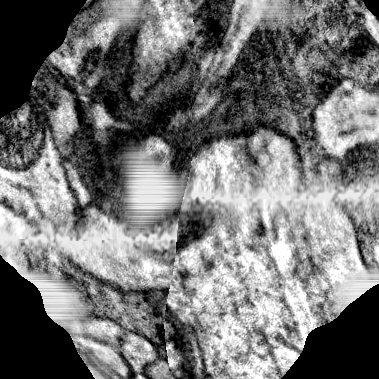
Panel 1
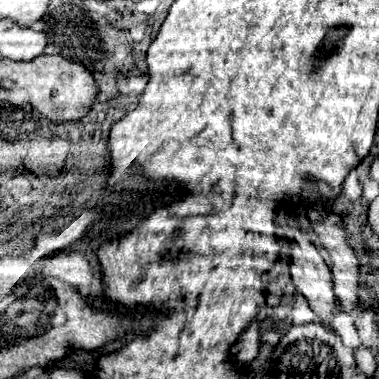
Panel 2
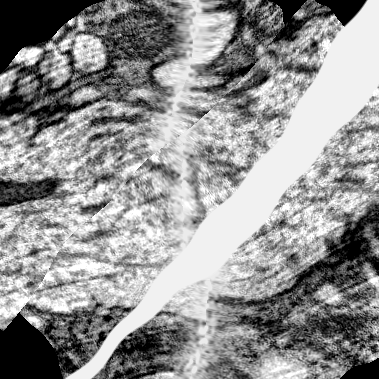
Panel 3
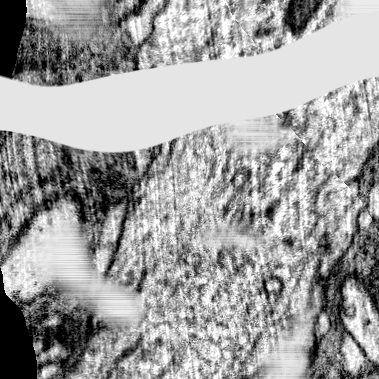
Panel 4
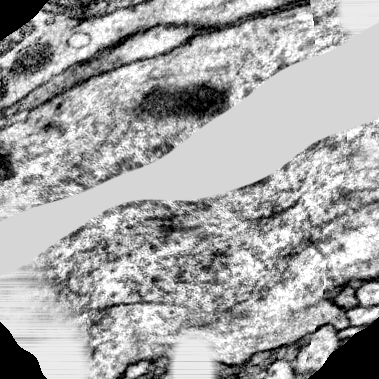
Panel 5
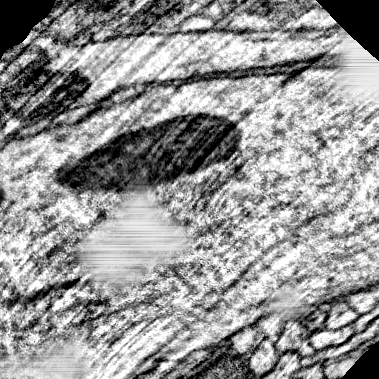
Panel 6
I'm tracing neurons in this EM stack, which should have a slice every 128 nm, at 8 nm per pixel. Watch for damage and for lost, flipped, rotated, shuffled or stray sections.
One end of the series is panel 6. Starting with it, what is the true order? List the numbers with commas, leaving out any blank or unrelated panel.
6, 5, 4, 3, 2, 1

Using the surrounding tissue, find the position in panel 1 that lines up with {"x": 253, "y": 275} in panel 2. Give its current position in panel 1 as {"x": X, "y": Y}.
{"x": 112, "y": 153}

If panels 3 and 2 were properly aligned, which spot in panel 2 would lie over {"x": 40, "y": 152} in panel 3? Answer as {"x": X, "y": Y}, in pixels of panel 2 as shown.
{"x": 342, "y": 141}

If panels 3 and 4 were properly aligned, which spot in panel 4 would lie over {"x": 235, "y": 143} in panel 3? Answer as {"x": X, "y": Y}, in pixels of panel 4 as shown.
{"x": 227, "y": 274}

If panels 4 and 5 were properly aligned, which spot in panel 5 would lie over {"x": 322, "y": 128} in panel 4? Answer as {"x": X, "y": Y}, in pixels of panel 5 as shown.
{"x": 297, "y": 280}

